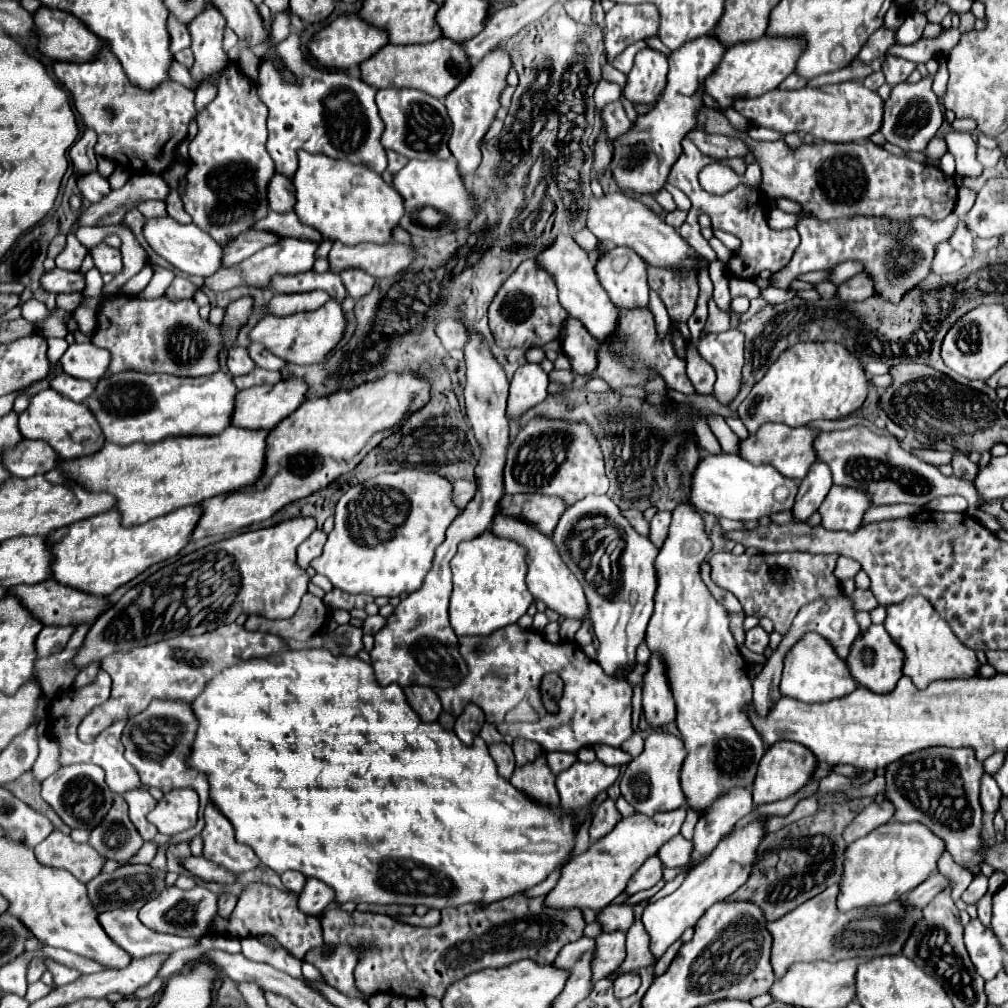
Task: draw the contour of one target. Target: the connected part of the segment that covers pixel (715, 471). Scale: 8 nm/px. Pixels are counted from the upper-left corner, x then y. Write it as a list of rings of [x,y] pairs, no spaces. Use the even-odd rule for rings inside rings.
[[[705,455],[693,473],[689,501],[701,513],[713,513],[735,521],[759,521],[761,517],[791,509],[797,491],[797,481],[781,477],[781,473],[769,465],[751,465],[739,455]]]

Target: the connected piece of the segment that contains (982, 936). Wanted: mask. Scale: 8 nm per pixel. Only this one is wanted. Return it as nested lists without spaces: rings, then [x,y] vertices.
[[[971,919],[965,925],[965,947],[973,965],[985,981],[993,979],[999,969],[1003,969],[1005,949],[1001,949],[1001,943],[997,941],[993,929],[985,927],[979,919]]]

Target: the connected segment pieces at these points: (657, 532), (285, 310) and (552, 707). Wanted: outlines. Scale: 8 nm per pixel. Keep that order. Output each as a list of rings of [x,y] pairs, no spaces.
[[[655,513],[655,517],[651,519],[651,535],[649,539],[661,547],[665,537],[667,537],[667,529],[669,529],[669,521],[671,521],[671,513]]]
[[[309,291],[309,293],[275,293],[269,301],[269,313],[273,315],[293,315],[303,311],[319,309],[331,297],[325,291]]]
[[[556,673],[546,674],[541,682],[542,702],[550,713],[557,713],[557,701],[563,692],[563,681]]]

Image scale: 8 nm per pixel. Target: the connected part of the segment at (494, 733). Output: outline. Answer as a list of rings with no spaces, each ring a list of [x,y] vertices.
[[[485,721],[485,725],[481,727],[481,733],[479,733],[483,739],[485,739],[485,743],[489,745],[489,743],[497,743],[497,741],[501,741],[501,733],[497,731],[497,727],[495,725],[489,725],[487,721]]]

